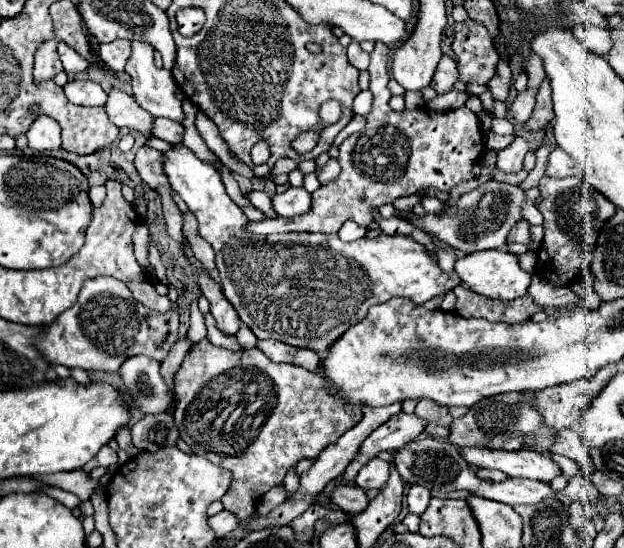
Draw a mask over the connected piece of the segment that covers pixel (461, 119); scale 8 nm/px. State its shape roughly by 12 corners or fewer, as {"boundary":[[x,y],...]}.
{"boundary":[[390,47],[372,51],[366,127],[300,217],[254,235],[366,227],[372,209],[472,179],[468,107],[392,111]]}

